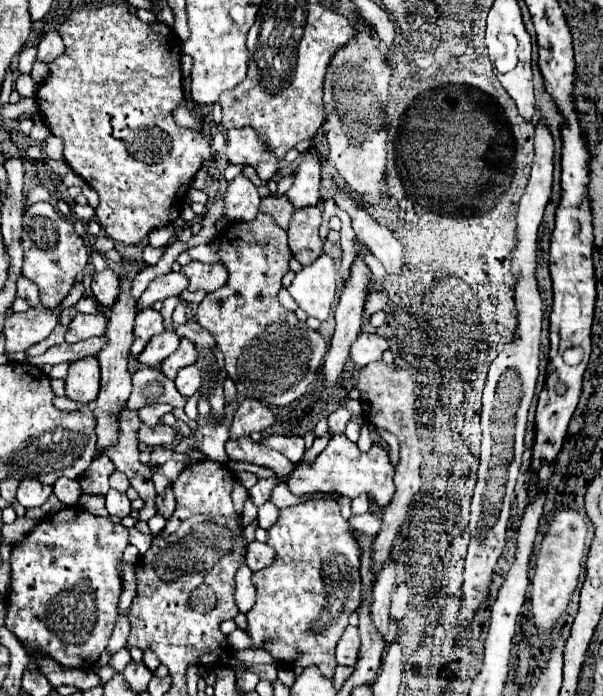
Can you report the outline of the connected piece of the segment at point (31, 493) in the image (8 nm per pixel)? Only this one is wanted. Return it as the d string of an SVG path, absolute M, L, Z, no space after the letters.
M25 478L19 482L15 500L25 508L33 508L33 506L41 506L51 492L53 492L53 486L41 484L39 480L33 480L33 478Z

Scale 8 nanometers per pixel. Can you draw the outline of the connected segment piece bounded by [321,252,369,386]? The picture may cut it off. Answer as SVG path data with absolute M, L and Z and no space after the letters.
M361 252L357 254L357 258L353 260L351 264L351 272L349 272L349 278L345 282L345 288L341 292L341 298L339 298L339 304L335 308L335 320L337 320L337 326L335 326L335 334L333 334L333 340L331 340L331 348L327 350L327 356L325 356L325 364L323 364L323 382L325 386L333 386L343 370L343 364L345 360L349 358L349 348L353 344L353 340L359 336L361 332L361 308L363 308L363 302L367 298L367 284L369 284L369 268L367 264L363 262L361 258Z

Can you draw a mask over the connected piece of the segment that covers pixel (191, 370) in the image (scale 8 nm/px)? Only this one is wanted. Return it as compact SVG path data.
M197 366L181 368L181 372L175 378L175 386L185 398L191 398L201 386L201 372L199 372L199 368Z

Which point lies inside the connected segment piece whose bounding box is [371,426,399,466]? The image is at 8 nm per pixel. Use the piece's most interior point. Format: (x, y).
(391, 441)

